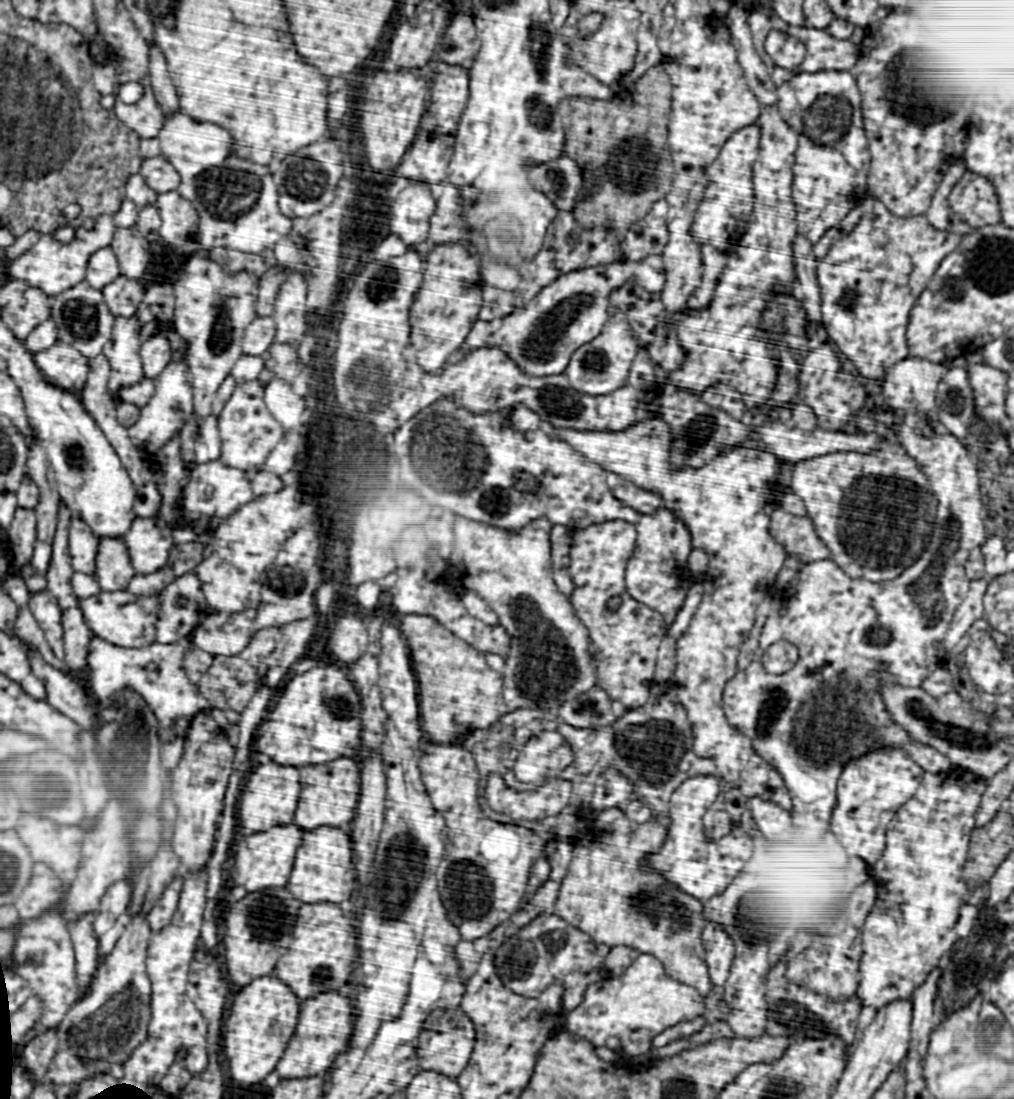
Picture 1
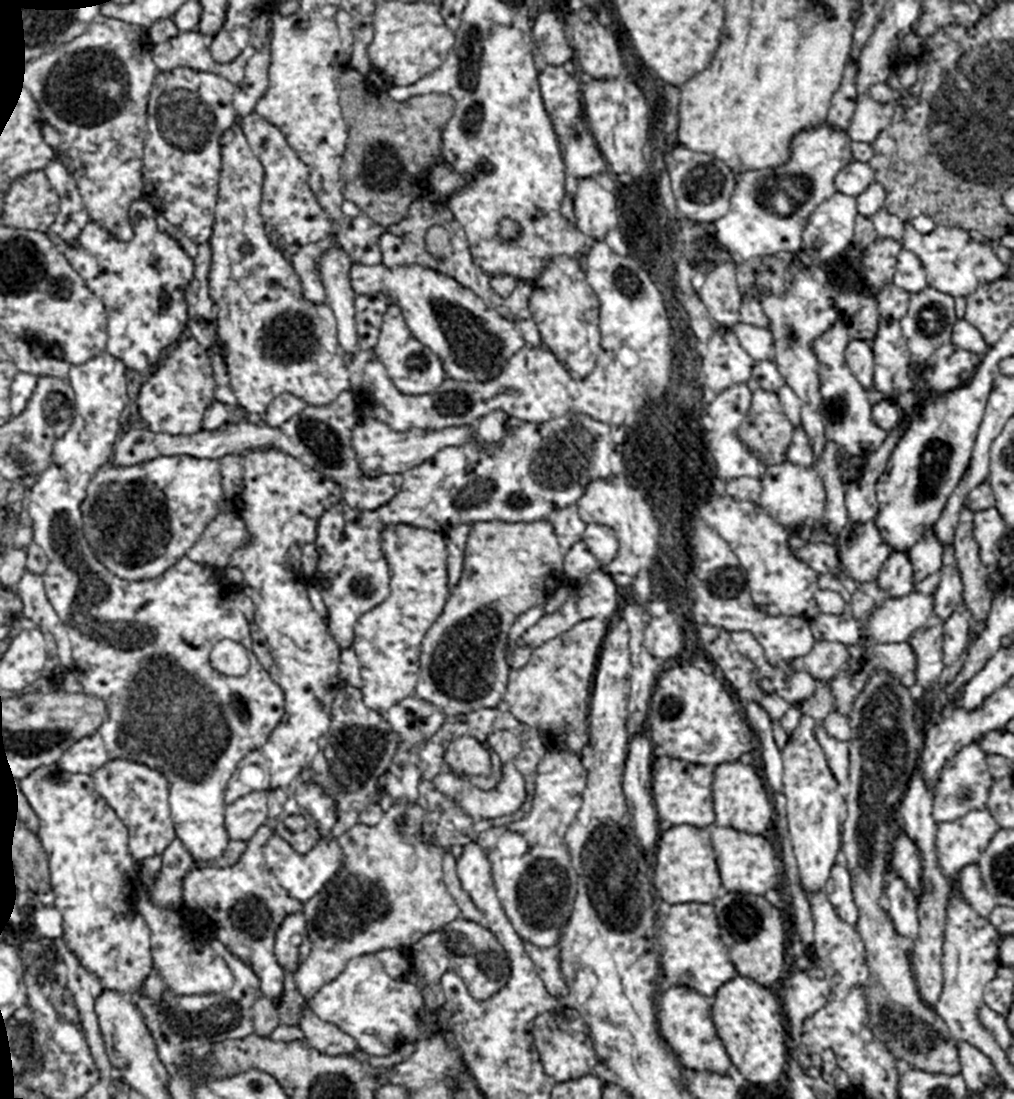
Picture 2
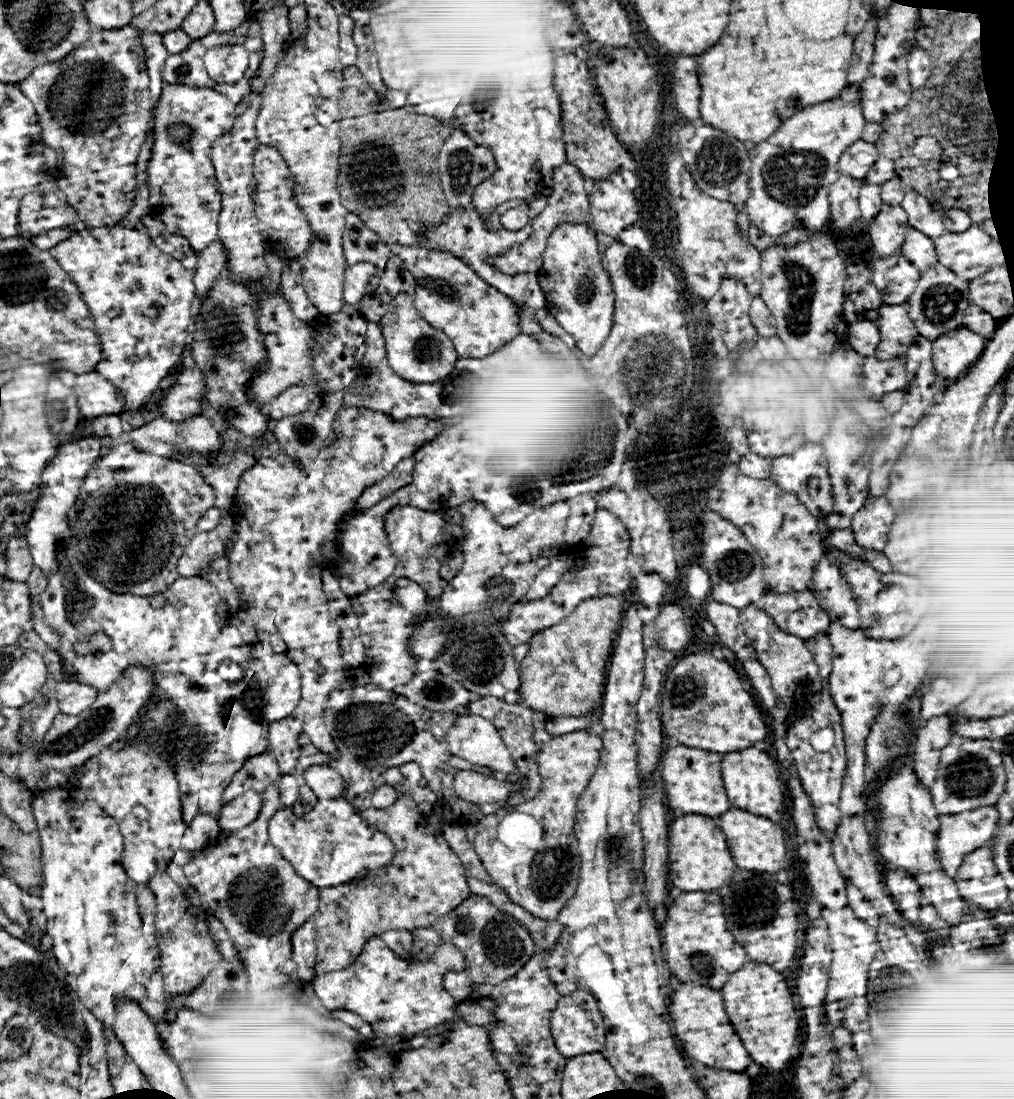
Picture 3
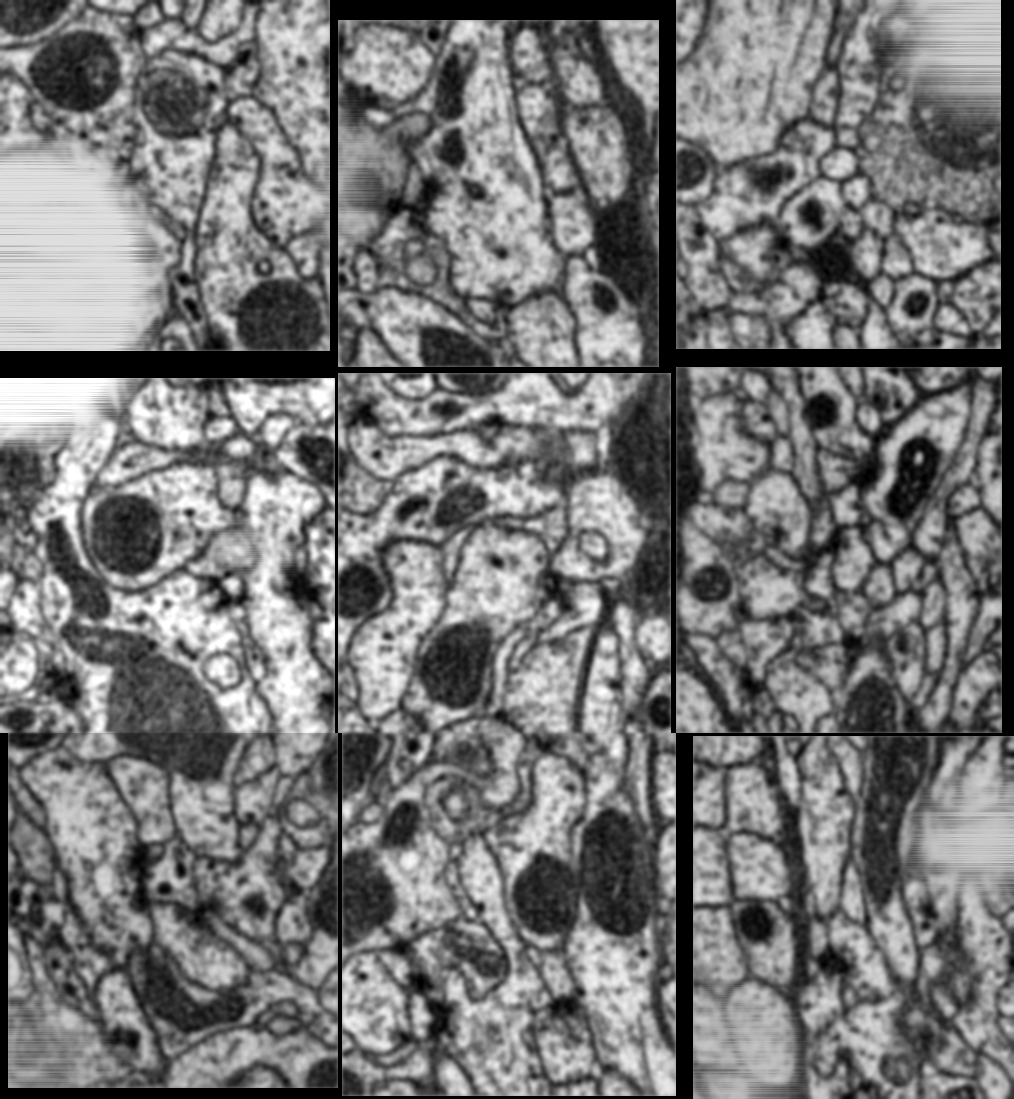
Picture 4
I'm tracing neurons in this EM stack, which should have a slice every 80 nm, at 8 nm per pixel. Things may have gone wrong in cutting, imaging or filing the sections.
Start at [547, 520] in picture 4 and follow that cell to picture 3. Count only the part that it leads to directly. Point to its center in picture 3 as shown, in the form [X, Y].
[583, 509]

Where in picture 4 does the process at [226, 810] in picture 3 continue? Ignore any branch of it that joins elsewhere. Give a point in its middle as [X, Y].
[254, 800]

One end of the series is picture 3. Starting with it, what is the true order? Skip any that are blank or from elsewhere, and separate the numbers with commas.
3, 1, 2, 4

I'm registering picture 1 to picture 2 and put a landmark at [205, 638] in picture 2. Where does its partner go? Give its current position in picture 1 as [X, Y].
[808, 638]

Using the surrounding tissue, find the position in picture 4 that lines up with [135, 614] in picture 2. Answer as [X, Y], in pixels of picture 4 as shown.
[132, 625]

